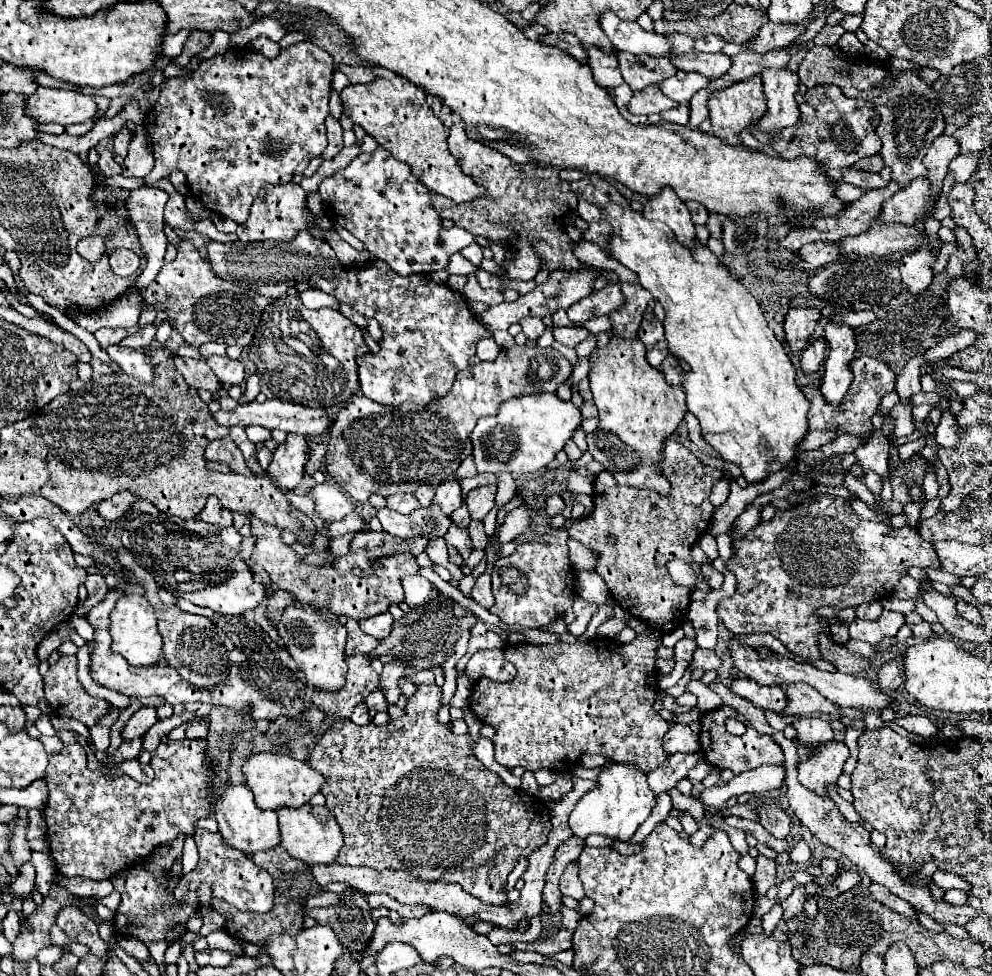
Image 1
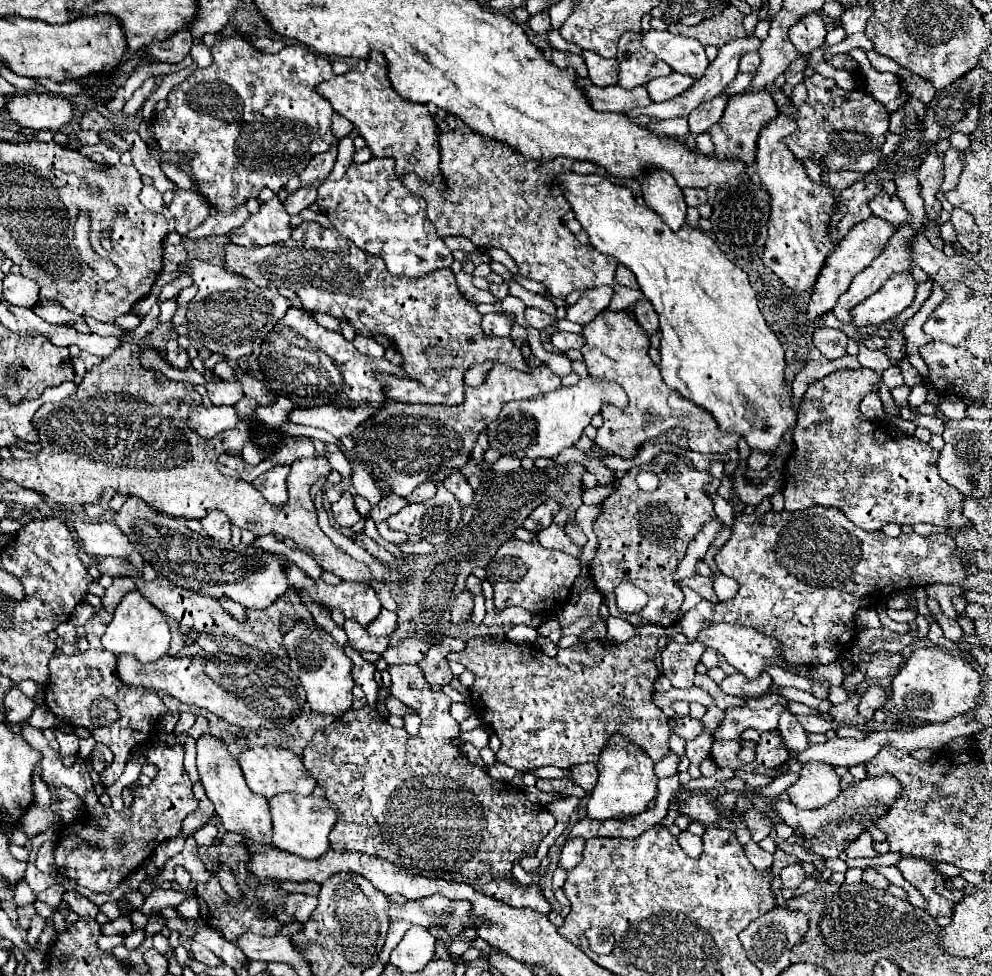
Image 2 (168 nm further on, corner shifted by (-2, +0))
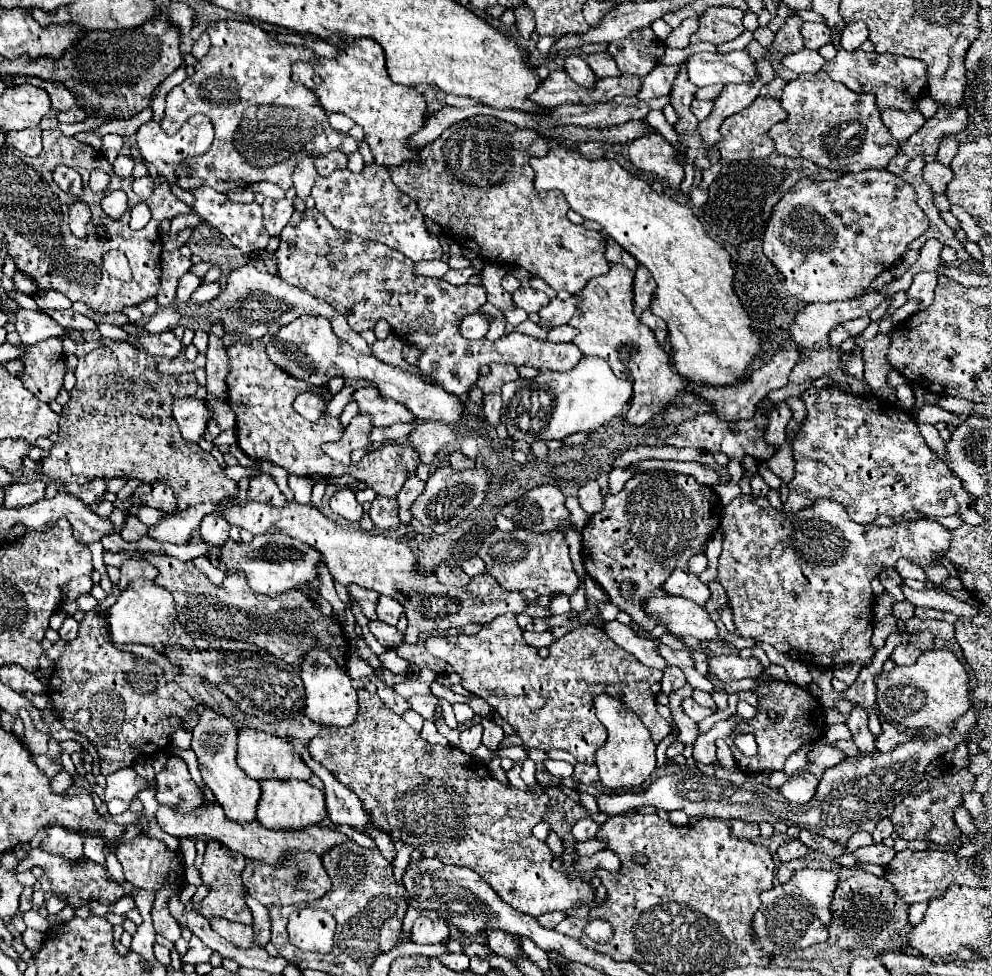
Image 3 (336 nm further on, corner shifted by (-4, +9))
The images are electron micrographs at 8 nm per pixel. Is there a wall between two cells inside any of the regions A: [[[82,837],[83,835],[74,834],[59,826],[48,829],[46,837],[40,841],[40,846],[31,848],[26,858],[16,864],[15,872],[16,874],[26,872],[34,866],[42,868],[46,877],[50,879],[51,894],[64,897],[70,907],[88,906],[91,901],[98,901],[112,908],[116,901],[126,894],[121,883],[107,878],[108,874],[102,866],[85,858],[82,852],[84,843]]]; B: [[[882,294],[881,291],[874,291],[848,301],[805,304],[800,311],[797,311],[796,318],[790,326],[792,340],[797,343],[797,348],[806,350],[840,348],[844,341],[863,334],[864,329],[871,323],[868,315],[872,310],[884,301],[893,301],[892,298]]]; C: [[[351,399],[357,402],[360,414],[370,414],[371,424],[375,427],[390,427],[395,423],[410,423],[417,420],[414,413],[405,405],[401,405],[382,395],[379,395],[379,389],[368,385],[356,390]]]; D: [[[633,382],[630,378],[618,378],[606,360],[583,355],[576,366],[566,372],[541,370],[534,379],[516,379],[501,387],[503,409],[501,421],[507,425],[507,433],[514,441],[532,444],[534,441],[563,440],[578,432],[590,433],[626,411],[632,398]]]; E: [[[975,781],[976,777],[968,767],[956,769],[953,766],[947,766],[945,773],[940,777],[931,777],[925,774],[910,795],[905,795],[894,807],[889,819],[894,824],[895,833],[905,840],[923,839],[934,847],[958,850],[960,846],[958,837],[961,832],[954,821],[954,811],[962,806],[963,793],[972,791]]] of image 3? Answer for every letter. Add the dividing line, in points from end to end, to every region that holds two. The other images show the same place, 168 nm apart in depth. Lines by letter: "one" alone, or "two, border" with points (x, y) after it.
A: two, border (38, 846), (52, 854), (67, 858), (72, 863), (84, 859)
B: two, border (867, 315), (857, 316), (837, 324), (828, 333), (831, 347)
C: one
D: one
E: one

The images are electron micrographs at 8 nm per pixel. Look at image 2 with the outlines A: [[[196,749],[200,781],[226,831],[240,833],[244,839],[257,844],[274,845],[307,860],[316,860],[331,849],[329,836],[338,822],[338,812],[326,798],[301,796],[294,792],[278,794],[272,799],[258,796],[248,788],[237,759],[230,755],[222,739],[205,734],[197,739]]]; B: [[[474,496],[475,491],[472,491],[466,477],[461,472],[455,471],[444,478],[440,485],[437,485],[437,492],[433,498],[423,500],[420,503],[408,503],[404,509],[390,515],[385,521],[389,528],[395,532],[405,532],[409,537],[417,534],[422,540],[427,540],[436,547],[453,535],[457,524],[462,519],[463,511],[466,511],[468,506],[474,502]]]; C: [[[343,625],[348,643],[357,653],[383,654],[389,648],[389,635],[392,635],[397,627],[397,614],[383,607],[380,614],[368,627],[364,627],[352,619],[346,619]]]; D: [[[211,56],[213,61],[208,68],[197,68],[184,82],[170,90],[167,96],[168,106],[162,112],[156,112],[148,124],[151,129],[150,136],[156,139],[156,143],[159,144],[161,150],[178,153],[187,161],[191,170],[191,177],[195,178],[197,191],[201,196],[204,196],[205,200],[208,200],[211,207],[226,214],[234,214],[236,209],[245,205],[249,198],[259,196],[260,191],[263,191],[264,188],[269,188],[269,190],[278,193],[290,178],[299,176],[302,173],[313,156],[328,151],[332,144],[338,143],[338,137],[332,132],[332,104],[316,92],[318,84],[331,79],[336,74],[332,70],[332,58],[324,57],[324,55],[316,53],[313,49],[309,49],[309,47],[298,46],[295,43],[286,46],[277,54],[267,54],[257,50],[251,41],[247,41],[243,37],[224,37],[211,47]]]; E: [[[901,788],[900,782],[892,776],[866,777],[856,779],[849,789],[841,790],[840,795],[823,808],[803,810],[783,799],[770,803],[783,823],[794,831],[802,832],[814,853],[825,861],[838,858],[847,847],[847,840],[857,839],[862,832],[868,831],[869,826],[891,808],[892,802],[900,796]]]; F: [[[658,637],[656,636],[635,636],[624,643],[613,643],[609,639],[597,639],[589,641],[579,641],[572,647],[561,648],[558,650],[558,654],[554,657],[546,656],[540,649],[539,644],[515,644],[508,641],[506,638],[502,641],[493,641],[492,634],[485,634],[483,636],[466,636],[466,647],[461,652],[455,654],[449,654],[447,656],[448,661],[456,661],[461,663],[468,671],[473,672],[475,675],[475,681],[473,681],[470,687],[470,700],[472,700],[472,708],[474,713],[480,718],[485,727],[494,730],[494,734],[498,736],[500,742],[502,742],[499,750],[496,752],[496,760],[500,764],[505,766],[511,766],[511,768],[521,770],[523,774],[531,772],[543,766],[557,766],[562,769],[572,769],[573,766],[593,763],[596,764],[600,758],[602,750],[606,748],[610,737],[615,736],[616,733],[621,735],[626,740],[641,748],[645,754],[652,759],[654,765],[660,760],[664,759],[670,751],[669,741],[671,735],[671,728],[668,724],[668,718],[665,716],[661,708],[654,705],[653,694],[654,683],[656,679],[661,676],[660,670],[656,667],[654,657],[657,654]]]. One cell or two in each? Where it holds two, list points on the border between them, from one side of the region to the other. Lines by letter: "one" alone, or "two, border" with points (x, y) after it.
A: two, border (268, 799), (272, 824), (272, 844)
B: two, border (441, 482), (453, 496), (463, 510)
C: two, border (366, 627), (365, 629), (374, 636), (388, 637)
D: one
E: one
F: one

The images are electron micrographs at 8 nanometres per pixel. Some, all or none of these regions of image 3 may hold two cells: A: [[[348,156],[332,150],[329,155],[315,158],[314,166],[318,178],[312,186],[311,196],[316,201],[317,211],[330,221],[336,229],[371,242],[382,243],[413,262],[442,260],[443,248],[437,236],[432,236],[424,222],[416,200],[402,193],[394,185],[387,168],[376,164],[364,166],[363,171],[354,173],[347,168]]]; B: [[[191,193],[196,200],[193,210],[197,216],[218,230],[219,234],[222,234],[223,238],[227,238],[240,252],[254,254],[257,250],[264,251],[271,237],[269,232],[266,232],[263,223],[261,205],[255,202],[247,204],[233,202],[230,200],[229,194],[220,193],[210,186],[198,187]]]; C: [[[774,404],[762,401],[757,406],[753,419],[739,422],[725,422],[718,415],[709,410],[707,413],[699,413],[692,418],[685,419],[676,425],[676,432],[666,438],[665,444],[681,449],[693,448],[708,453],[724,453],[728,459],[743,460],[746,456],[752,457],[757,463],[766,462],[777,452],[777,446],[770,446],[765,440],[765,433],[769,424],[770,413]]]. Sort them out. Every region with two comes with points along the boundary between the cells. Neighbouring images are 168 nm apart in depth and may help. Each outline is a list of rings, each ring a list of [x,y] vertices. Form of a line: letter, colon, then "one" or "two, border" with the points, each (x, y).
A: two, border (346, 168), (336, 169), (325, 176), (318, 176)
B: one
C: one

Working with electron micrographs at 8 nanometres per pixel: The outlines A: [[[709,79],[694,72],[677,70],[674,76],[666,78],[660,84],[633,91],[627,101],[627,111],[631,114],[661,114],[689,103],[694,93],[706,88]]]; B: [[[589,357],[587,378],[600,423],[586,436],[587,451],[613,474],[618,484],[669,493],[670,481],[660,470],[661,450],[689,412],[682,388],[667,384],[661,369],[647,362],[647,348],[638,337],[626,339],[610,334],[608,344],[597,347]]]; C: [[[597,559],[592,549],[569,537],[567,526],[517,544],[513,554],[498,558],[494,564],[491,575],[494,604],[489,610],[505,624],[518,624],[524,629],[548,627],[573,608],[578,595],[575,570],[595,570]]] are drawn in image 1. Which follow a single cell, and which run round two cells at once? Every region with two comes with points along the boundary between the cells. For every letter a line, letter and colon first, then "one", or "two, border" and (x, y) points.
A: two, border (657, 84), (657, 87), (678, 105)
B: one
C: two, border (569, 537), (566, 545), (569, 551), (569, 564), (574, 570)

